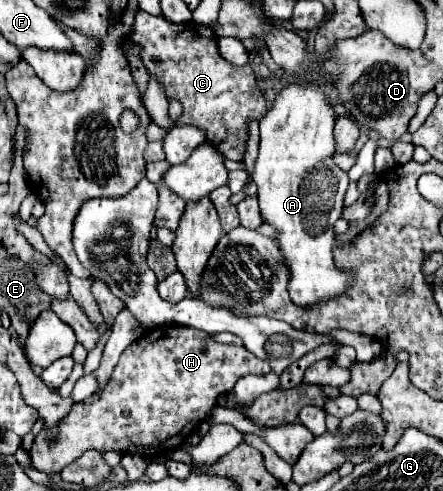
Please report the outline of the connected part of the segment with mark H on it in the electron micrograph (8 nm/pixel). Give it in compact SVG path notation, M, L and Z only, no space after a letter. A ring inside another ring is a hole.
M160 327L146 331L140 341L128 345L124 355L120 355L118 365L112 371L110 381L98 393L88 397L86 401L74 403L72 411L56 425L54 433L40 431L32 445L32 465L44 473L60 473L60 469L68 467L76 461L84 451L118 451L122 455L142 455L154 457L164 451L164 445L184 441L208 415L218 395L230 393L236 379L242 375L268 375L270 365L262 363L258 357L250 353L244 346L218 343L210 339L208 333L186 327Z

